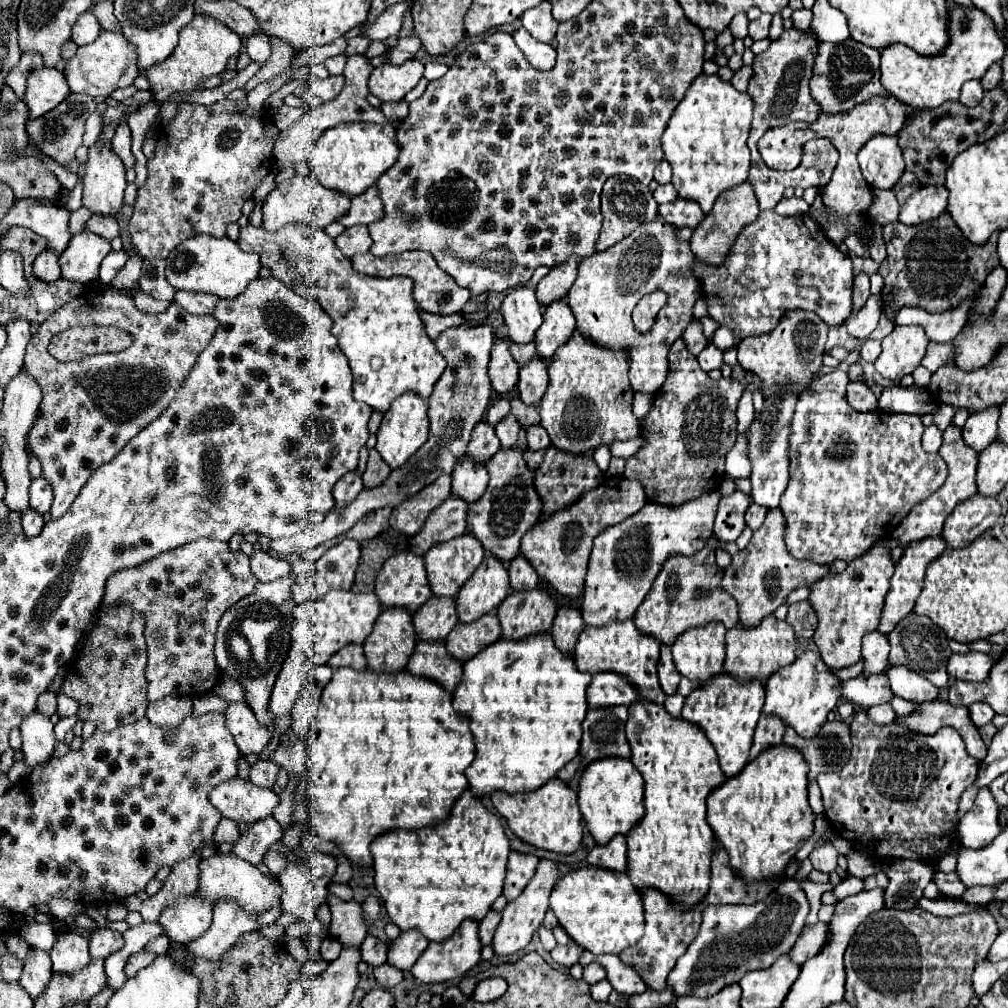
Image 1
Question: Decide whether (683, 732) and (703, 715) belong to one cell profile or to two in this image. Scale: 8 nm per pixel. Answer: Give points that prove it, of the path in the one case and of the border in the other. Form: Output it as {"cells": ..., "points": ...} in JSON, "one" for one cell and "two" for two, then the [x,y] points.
{"cells":"two","points":[[680,718],[687,721],[687,723],[696,725],[705,733],[716,751],[719,767],[721,767],[721,771],[723,771],[726,778]]}

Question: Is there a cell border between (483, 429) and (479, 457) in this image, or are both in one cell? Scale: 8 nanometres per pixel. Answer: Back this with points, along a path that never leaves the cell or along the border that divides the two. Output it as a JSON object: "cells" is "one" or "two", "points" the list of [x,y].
{"cells":"one","points":[[479,443]]}

